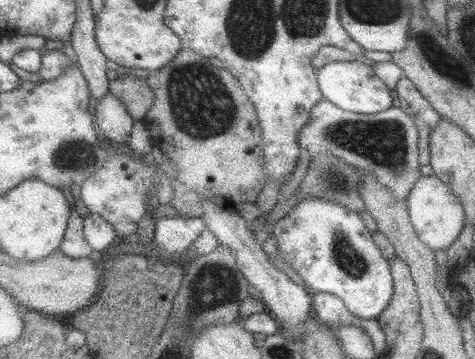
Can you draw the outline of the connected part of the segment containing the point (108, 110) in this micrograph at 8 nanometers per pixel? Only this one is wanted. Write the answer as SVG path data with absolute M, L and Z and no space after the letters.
M106 92L95 107L96 128L110 142L129 143L135 119L128 113L123 101L112 92Z

